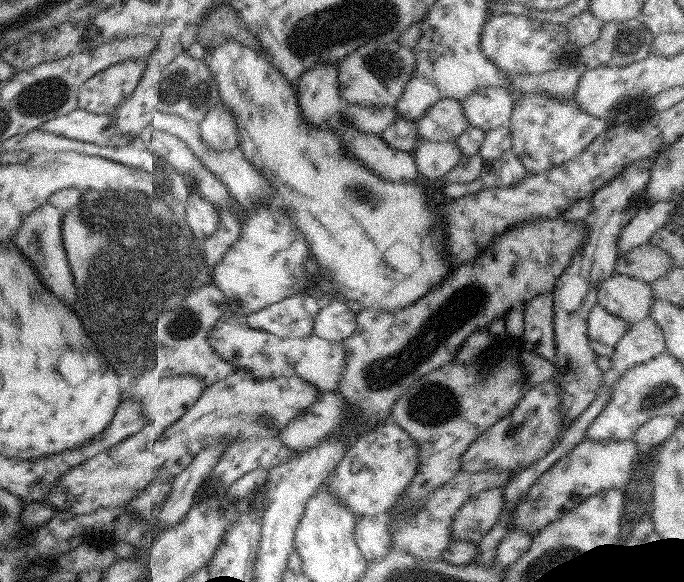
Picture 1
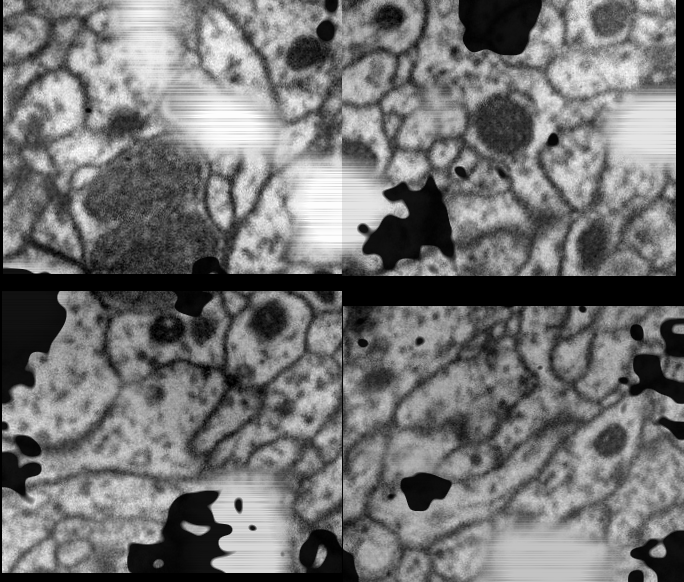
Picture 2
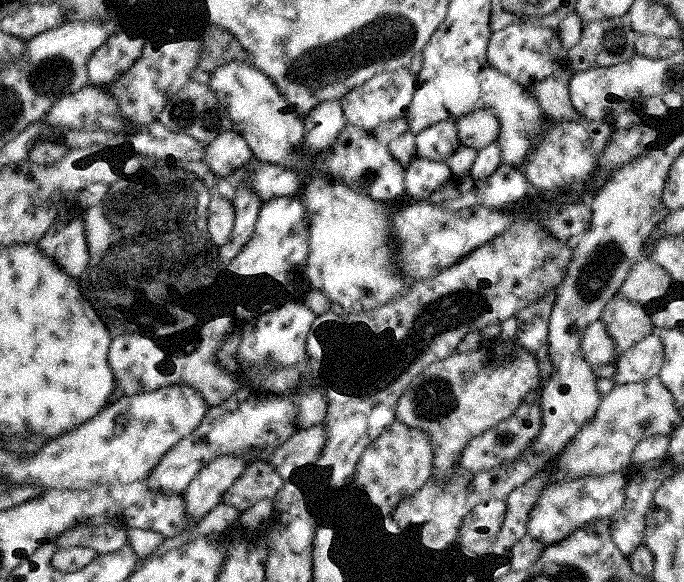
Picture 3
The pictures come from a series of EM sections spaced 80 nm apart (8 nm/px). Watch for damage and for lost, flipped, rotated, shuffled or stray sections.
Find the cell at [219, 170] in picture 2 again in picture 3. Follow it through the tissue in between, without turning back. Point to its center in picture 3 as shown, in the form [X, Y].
[229, 153]

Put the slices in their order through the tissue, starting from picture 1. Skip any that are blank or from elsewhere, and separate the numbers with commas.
1, 3, 2

